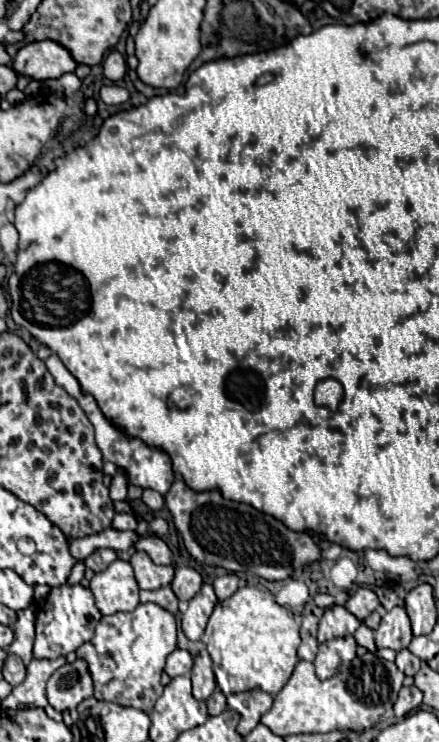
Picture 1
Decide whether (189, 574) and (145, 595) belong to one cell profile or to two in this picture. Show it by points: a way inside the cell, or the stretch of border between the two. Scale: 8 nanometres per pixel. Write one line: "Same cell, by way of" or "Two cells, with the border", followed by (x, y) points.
Two cells, with the border (170, 585), (172, 592), (174, 592), (176, 598), (179, 598), (179, 603), (181, 605)

